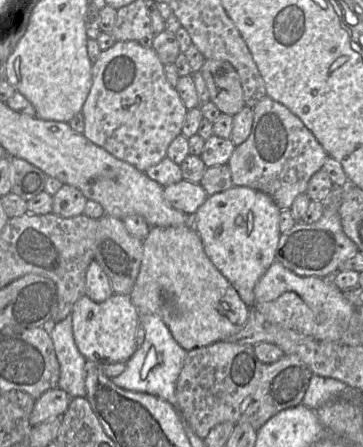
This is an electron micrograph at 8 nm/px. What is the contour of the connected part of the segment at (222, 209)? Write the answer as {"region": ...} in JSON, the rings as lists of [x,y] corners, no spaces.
{"region":[[[234,185],[208,196],[192,217],[193,228],[201,238],[206,255],[248,307],[256,303],[255,285],[275,261],[281,235],[280,212],[275,201],[264,192]]]}

